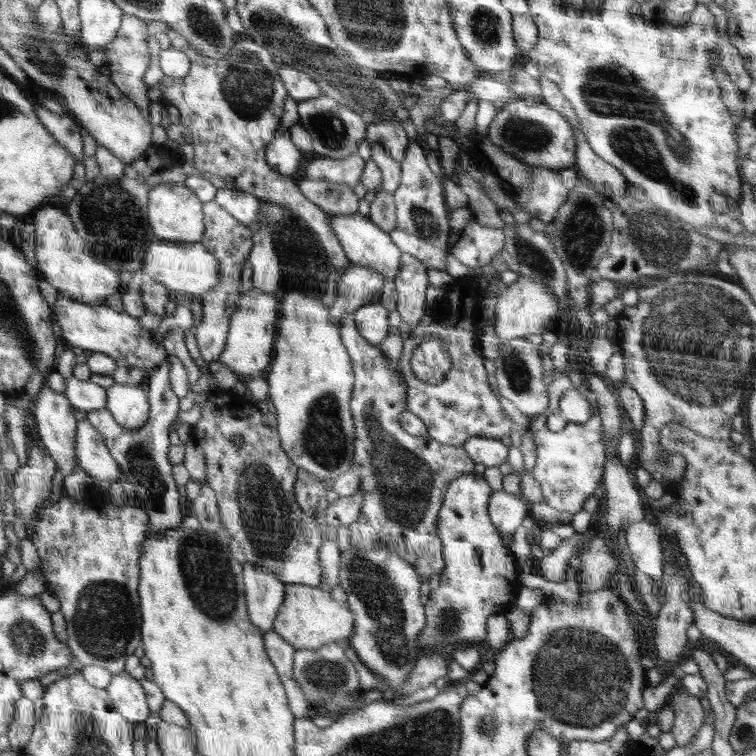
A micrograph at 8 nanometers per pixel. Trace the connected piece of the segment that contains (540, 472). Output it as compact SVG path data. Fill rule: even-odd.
M556 372L548 374L549 405L544 412L535 415L535 419L530 426L532 438L536 444L536 464L531 474L540 484L545 504L552 506L555 510L560 510L572 514L580 512L584 502L594 491L603 486L603 473L605 471L605 430L603 429L601 418L598 416L599 410L595 409L592 416L586 422L575 423L566 421L563 430L556 430L555 433L548 429L546 419L550 414L559 413L560 397L568 389L574 388L568 374Z

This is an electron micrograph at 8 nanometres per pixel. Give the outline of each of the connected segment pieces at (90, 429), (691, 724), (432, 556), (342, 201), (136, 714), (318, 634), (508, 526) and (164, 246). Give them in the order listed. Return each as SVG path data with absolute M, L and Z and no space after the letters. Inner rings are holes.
M88 419L77 421L75 445L77 465L93 479L118 482L122 475L117 460L110 454L103 436Z
M680 685L672 692L668 704L675 712L670 734L675 738L677 746L686 746L693 741L694 734L704 722L704 708L700 705L700 698Z
M352 315L341 318L339 331L341 334L343 345L348 351L353 366L353 373L355 376L353 391L351 394L351 401L349 404L351 408L351 415L353 416L353 426L355 430L354 454L353 463L351 464L351 471L354 472L355 475L358 477L357 493L362 496L362 509L360 510L360 516L358 516L356 522L349 526L351 546L354 548L358 548L358 550L374 550L374 548L384 548L384 550L390 550L390 552L398 554L399 558L402 558L404 561L408 562L408 564L414 567L414 570L416 570L421 583L428 583L430 576L436 573L440 574L445 565L443 560L441 541L440 538L438 538L439 534L437 531L437 519L441 505L444 501L444 496L446 495L446 490L454 479L459 478L464 474L472 473L474 471L475 462L468 456L468 453L463 446L459 447L442 444L437 440L431 439L428 434L417 437L408 434L408 432L406 432L402 428L402 425L399 421L399 414L407 410L407 383L404 381L404 378L402 376L399 376L399 359L392 360L388 357L385 357L379 345L372 344L371 342L368 342L365 338L362 338L362 336L360 336L360 333L358 332L358 329L356 328L355 320L353 319Z
M305 178L298 182L298 186L310 202L317 204L326 213L351 215L358 212L359 198L353 187L347 184Z
M125 670L111 675L110 684L105 690L116 710L131 724L132 734L134 725L144 725L144 721L152 715L140 681Z
M286 583L284 600L273 623L273 630L288 642L288 644L291 644L295 650L317 649L328 643L345 644L347 639L353 634L353 628L353 612L345 608L343 601L336 598L331 590L325 591L319 586L315 587L308 584Z
M504 490L493 492L488 504L489 518L501 536L512 537L529 514L529 504L520 495Z
M154 241L146 250L143 267L140 271L142 279L148 278L152 282L164 286L169 292L189 292L202 294L214 289L218 285L219 262L217 258L198 243L179 243L170 241Z

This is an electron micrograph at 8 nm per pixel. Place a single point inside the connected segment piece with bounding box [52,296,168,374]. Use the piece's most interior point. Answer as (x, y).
(97, 327)

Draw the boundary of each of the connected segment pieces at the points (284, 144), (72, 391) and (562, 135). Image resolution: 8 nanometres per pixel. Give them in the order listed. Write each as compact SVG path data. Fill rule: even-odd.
M279 127L266 148L266 162L279 174L292 175L298 168L303 152L292 143L290 130Z
M70 377L66 380L64 394L75 410L89 413L90 411L105 408L107 401L106 389L92 381L78 380Z
M540 96L514 98L506 103L489 124L487 139L512 158L531 166L560 170L575 164L576 131L562 113Z

